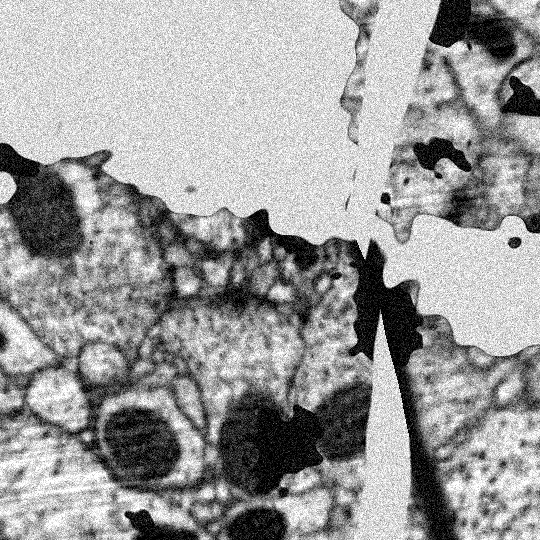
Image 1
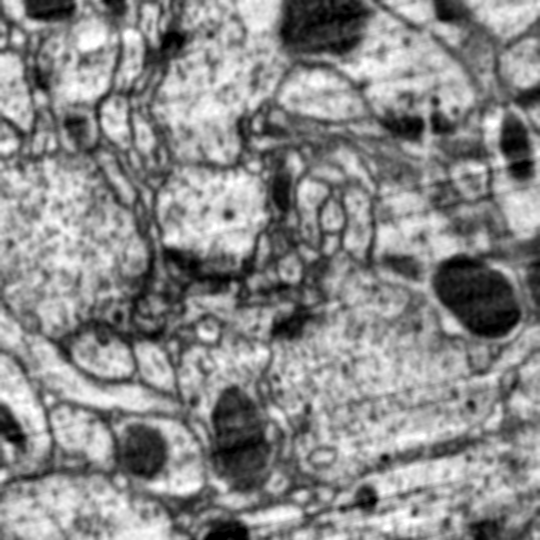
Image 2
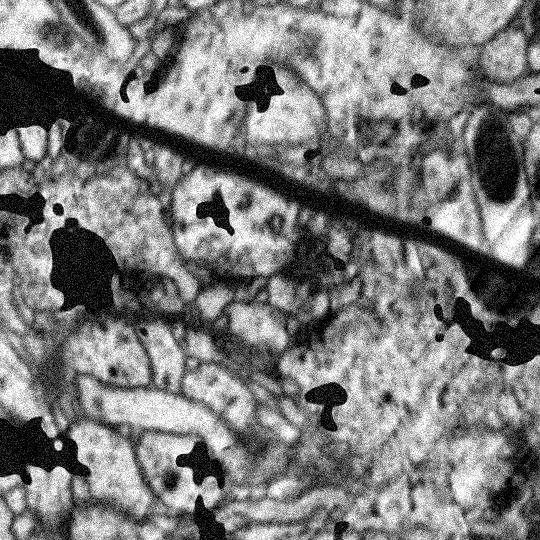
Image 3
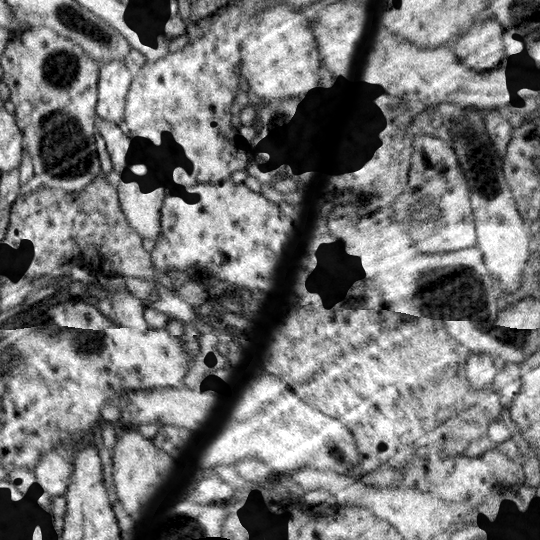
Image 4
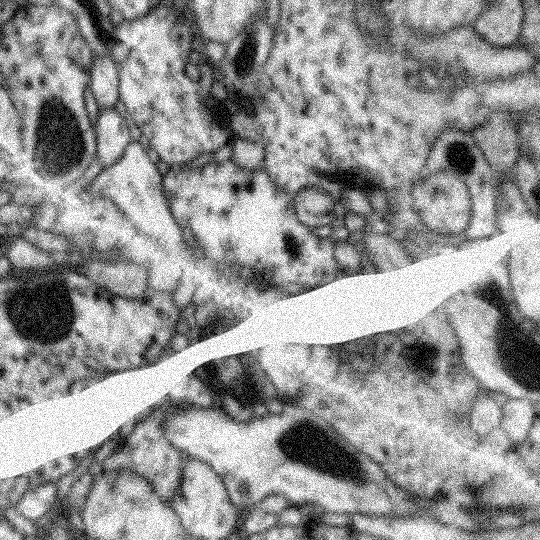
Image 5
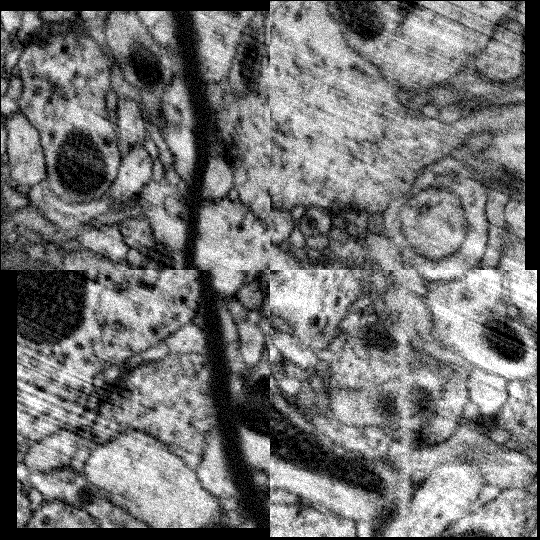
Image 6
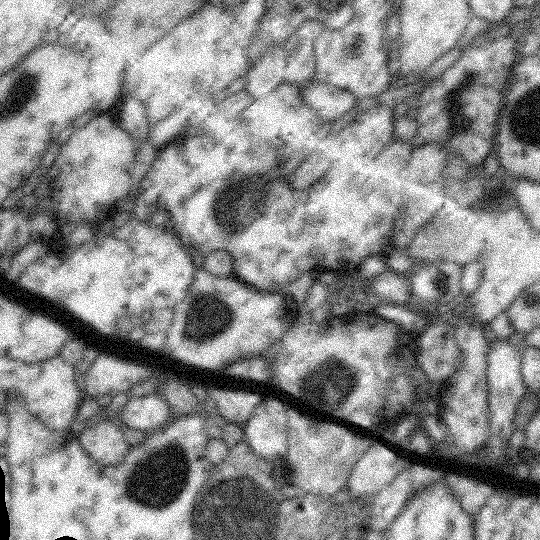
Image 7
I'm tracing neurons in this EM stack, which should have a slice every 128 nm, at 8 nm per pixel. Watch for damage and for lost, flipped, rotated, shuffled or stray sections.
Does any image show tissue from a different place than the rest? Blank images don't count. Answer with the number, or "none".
7

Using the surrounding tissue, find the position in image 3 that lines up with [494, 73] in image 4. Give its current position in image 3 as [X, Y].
[519, 79]

